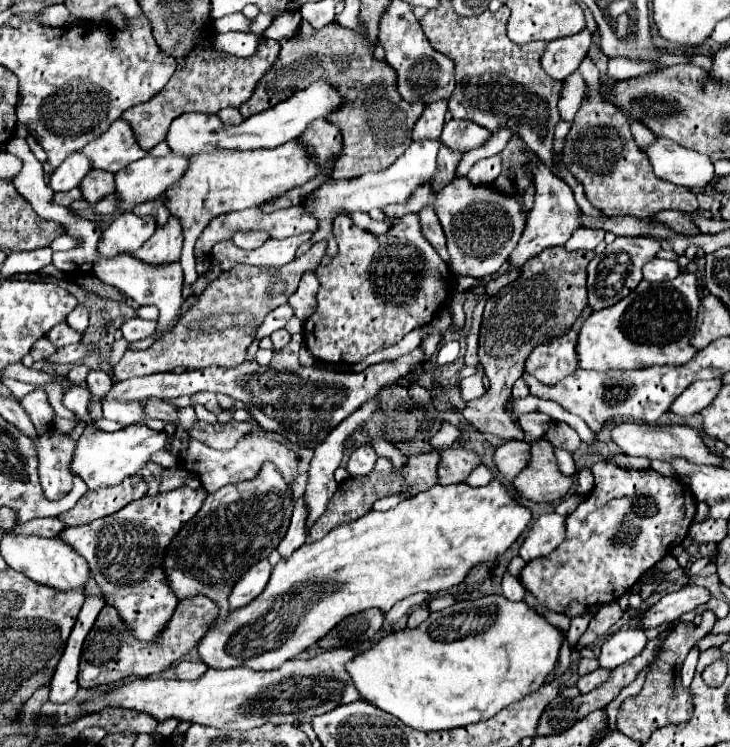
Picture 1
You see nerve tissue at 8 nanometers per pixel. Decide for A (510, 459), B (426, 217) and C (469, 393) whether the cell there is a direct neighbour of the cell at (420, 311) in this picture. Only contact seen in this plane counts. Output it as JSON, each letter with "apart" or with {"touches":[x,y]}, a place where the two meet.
{"A":"apart","B":{"touches":[427,239]},"C":"apart"}

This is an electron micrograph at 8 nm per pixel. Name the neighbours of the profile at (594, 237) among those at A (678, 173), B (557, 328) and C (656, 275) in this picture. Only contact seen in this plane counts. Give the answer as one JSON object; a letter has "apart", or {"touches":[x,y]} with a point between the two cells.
{"A":"apart","B":{"touches":[576,250]},"C":"apart"}

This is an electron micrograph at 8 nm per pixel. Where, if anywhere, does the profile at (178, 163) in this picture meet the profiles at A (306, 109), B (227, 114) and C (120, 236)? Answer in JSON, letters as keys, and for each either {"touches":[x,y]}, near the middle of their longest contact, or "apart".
{"A":{"touches":[179,154]},"B":"apart","C":{"touches":[124,213]}}

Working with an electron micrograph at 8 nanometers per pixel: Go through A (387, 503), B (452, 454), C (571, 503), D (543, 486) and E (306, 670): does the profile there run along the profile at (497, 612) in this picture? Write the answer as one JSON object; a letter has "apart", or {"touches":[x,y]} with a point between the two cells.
{"A":"apart","B":"apart","C":"apart","D":"apart","E":{"touches":[351,677]}}

